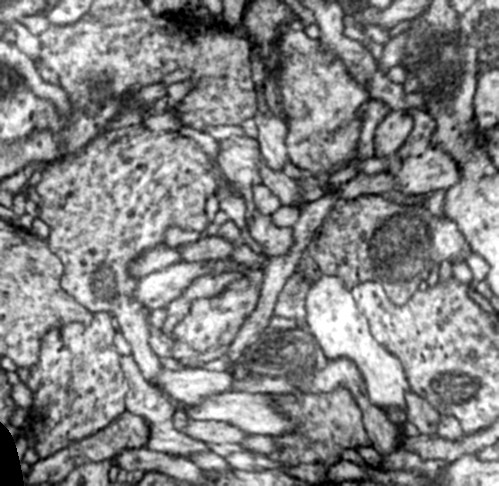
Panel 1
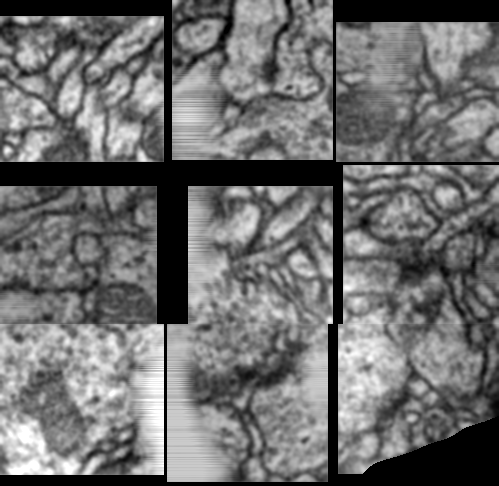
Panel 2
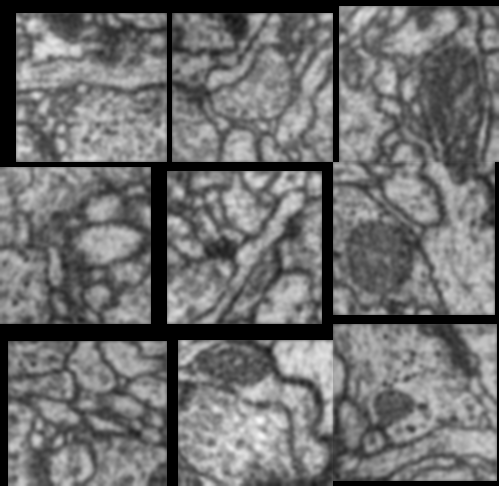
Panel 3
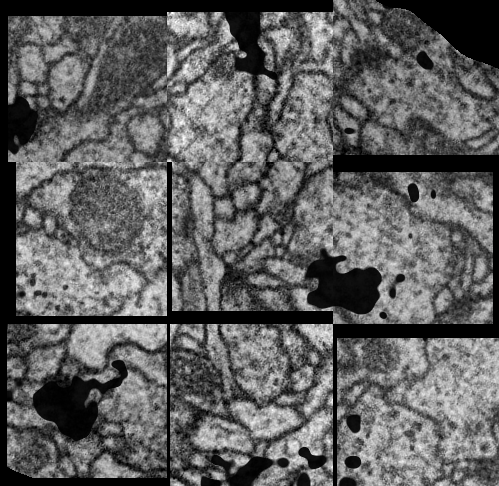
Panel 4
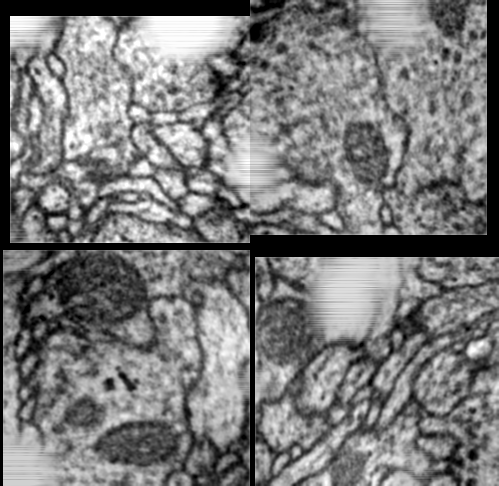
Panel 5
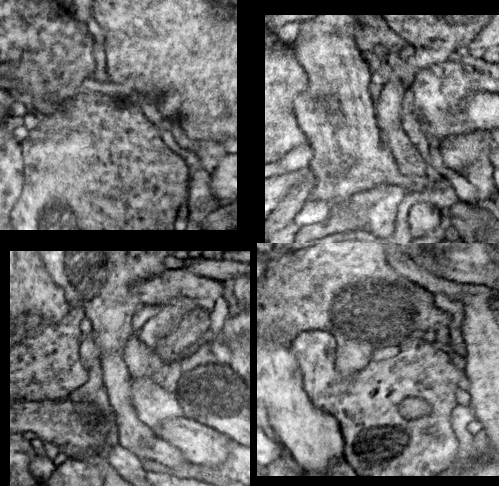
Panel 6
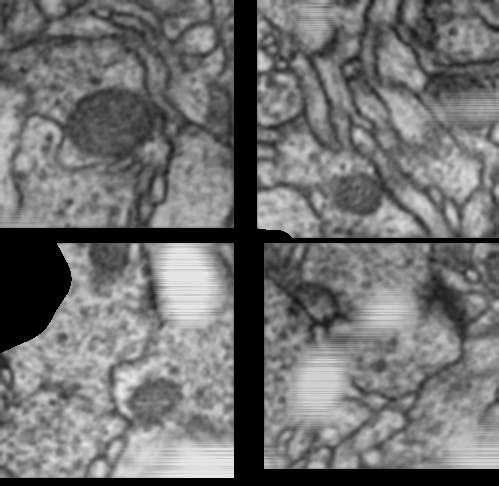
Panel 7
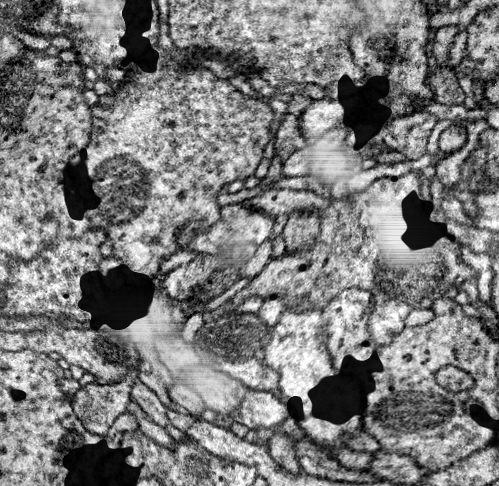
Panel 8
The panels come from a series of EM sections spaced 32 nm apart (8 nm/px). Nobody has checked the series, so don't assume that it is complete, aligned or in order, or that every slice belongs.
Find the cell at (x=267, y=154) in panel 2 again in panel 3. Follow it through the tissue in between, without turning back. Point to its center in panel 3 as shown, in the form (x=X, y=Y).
(x=243, y=212)

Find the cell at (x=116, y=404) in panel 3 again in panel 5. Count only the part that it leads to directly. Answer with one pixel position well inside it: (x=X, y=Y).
(x=357, y=376)

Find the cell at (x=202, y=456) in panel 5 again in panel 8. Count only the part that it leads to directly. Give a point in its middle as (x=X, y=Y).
(x=361, y=442)

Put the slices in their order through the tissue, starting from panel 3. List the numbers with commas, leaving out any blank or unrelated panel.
3, 4, 1, 7, 5, 6, 8, 2

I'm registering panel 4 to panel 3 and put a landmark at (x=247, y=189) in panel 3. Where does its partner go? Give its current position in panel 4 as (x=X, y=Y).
(x=243, y=207)

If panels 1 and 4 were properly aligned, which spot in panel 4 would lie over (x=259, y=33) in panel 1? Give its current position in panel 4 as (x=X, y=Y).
(x=287, y=58)

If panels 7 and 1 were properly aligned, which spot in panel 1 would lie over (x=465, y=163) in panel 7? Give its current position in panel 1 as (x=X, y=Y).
(x=338, y=406)

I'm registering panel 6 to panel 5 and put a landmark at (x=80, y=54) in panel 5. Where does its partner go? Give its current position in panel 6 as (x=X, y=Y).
(x=345, y=77)

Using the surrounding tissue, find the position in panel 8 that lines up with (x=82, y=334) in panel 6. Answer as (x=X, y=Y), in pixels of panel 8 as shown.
(x=103, y=260)

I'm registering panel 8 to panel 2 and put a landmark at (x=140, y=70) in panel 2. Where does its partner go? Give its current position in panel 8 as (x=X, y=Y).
(x=215, y=411)

